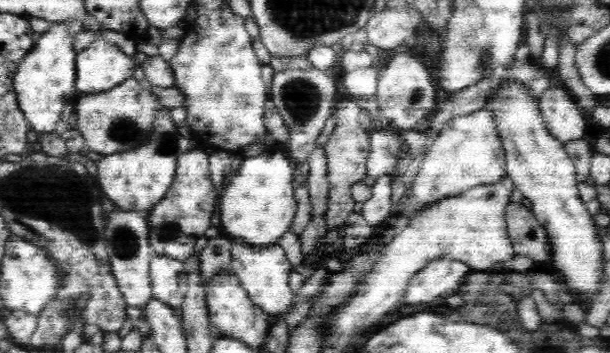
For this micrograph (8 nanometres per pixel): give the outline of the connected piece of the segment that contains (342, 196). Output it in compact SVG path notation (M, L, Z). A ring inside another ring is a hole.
M356 100L336 103L333 116L336 118L336 127L332 131L330 139L322 145L328 159L328 209L326 209L327 227L330 229L342 229L348 215L354 212L352 191L350 187L356 182L364 182L368 177L369 156L371 151L371 139L369 134L360 128L359 115L361 109Z

